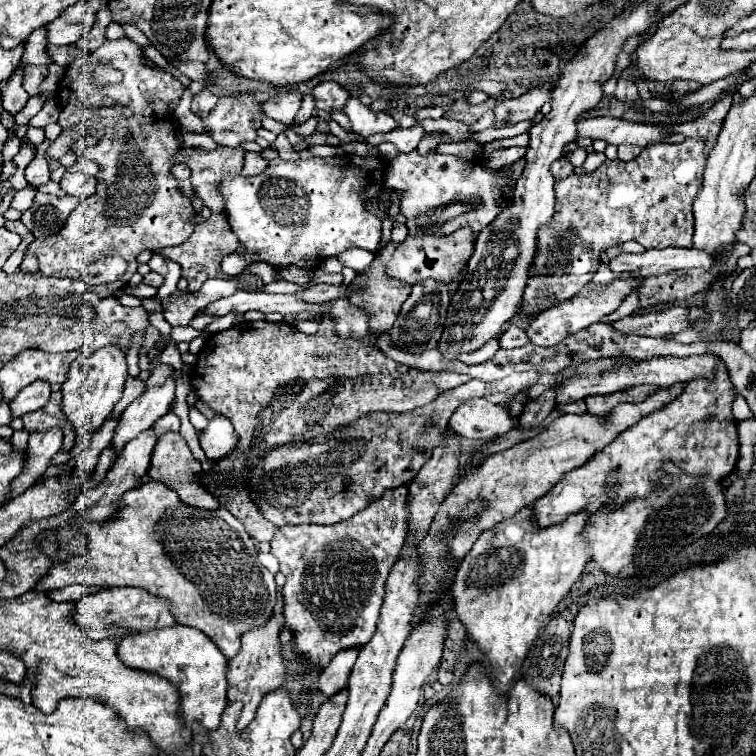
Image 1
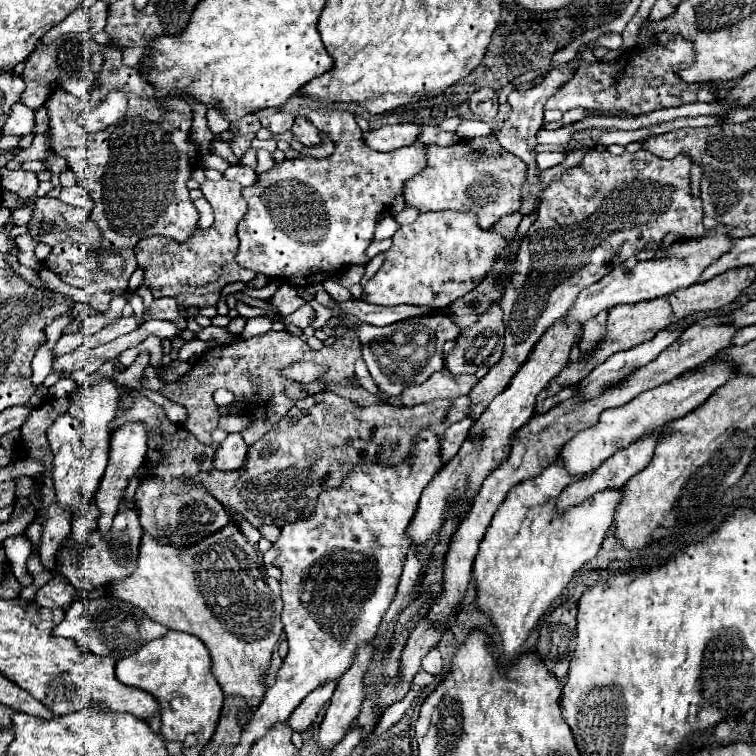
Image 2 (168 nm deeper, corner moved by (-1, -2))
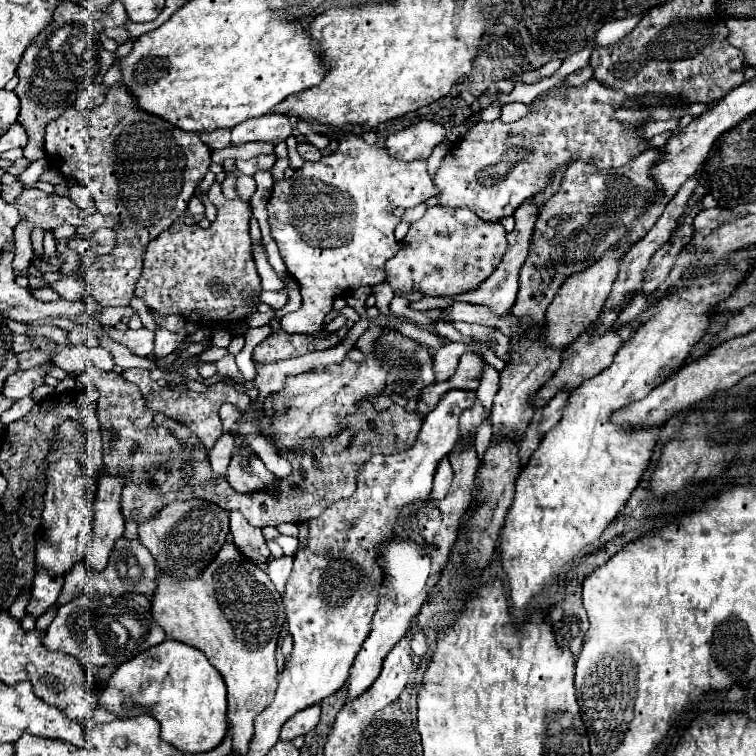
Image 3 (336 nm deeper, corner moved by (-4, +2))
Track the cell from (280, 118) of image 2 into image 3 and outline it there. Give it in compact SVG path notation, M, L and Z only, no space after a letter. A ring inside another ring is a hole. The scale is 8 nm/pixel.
M266 114L266 116L258 116L254 120L244 120L242 124L232 128L232 144L240 146L252 140L264 140L264 142L272 142L278 144L282 140L286 140L292 134L292 124L286 116L280 114Z

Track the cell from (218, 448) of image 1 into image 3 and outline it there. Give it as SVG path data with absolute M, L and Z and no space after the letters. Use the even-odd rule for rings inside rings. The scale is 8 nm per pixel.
M238 448L232 454L226 472L228 484L236 492L252 492L258 488L276 488L276 476L264 466L264 462L248 448Z

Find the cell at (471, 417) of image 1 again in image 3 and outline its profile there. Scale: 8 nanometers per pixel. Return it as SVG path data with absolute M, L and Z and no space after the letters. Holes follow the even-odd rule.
M444 458L438 466L438 472L434 474L434 496L430 496L430 500L442 500L448 494L450 484L452 484L452 466Z

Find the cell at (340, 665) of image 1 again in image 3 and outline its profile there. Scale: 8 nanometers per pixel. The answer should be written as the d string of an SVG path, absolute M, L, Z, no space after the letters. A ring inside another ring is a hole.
M312 704L310 708L304 708L302 712L296 712L290 720L284 722L280 738L282 740L294 740L296 736L306 736L320 720L320 704Z

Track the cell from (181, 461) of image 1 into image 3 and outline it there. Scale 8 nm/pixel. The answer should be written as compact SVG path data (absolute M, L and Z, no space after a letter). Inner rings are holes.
M202 500L172 502L138 526L138 538L154 556L156 566L162 568L160 572L170 572L174 576L198 576L198 572L202 572L202 568L216 556L218 548L222 548L228 534L228 512Z

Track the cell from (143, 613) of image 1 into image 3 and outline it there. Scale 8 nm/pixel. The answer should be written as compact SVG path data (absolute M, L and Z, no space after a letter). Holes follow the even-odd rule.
M82 594L58 608L58 614L44 636L44 644L50 650L62 650L66 654L80 658L80 662L88 668L94 666L114 668L126 660L132 660L138 652L144 652L146 648L160 644L166 638L166 632L148 612L144 612L140 620L142 626L134 626L134 612L118 614L118 598L114 596L90 598Z

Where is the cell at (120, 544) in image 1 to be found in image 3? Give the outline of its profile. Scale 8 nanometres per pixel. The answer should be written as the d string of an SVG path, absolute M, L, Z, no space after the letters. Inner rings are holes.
M226 542L216 558L196 576L196 578L174 578L170 574L156 576L156 592L150 598L150 612L160 628L166 630L166 638L174 638L186 644L196 646L206 654L210 664L222 674L228 686L228 722L232 726L234 750L246 752L250 744L250 736L254 734L254 718L260 714L270 700L274 698L278 684L278 668L276 668L276 642L286 622L286 608L282 602L282 594L276 590L266 570L248 560L232 542Z

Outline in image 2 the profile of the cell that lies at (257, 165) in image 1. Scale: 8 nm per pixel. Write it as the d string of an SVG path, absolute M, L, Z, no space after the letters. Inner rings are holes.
M237 164L237 166L229 166L223 174L227 180L233 180L233 182L239 182L243 188L255 184L255 170L249 168L249 166L243 166L243 164Z

